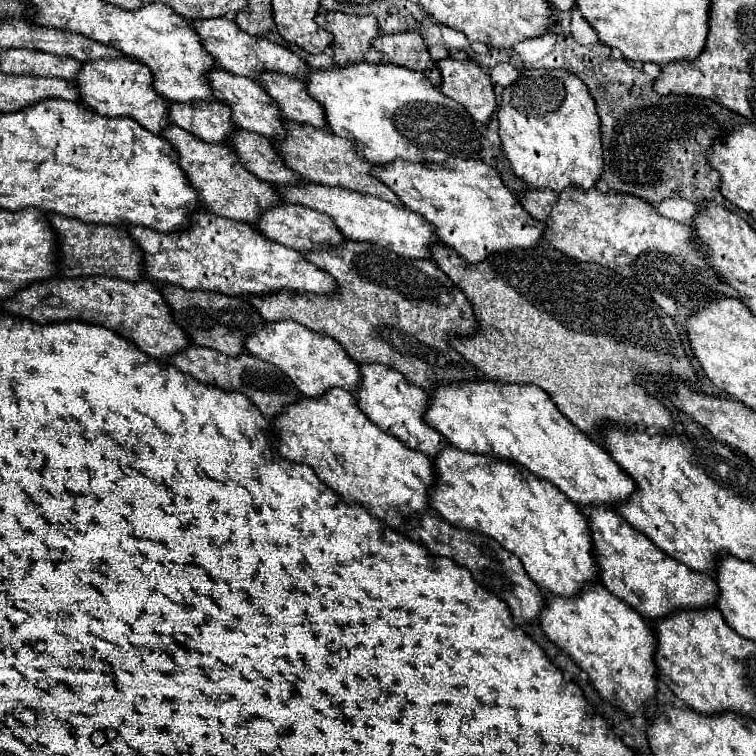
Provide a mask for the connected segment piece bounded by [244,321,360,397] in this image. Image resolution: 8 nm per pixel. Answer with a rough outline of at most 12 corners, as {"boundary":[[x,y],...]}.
{"boundary":[[296,321],[266,323],[248,353],[306,397],[352,393],[358,363]]}

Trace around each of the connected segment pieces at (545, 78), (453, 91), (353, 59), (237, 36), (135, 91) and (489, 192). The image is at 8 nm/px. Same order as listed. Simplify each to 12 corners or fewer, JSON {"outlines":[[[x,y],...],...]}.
{"outlines":[[[564,69],[504,87],[500,143],[532,187],[592,189],[600,117]],[[446,57],[440,91],[488,123],[496,97],[472,59]],[[322,11],[336,65],[381,61],[374,15]],[[226,17],[192,21],[204,49],[230,73],[302,77],[296,53],[240,31]],[[92,59],[74,79],[104,117],[132,117],[160,135],[168,99],[140,61]],[[480,159],[374,165],[436,241],[476,263],[542,223]]]}

